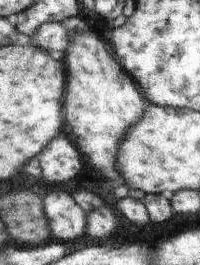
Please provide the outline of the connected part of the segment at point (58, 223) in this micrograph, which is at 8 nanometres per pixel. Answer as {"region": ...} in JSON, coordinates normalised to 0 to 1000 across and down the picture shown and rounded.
{"region":[[[315,717],[240,725],[215,740],[215,785],[255,845],[255,883],[280,909],[375,913],[425,883],[425,800]]]}

